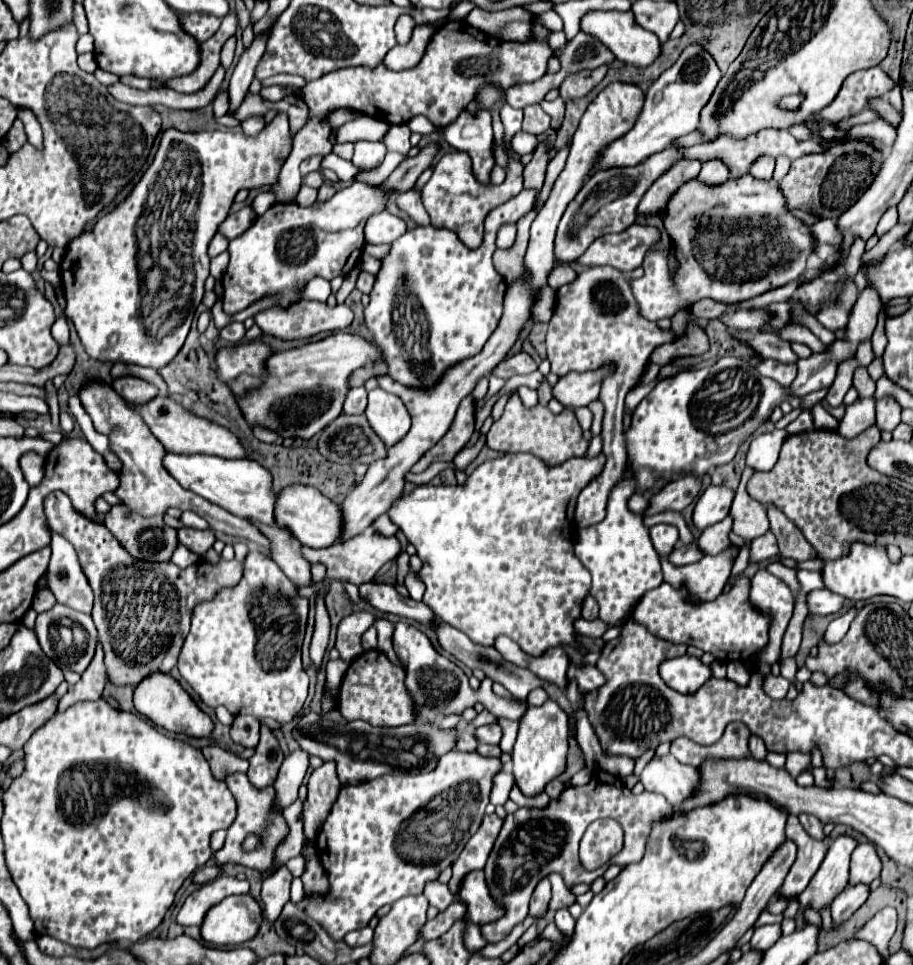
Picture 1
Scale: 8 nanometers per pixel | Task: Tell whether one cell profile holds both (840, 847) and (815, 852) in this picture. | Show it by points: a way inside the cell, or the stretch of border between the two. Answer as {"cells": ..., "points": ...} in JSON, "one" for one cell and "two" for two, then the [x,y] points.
{"cells":"two","points":[[798,898],[798,895],[808,886],[812,877],[820,868],[828,852],[831,840]]}

